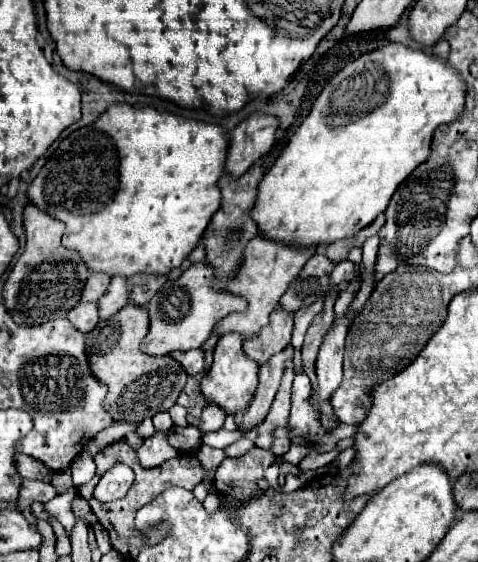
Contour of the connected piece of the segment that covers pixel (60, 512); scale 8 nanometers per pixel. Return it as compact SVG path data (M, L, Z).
M72 487L66 493L56 496L54 502L45 504L47 512L63 524L67 536L71 536L71 530L75 526L75 518L73 518L73 512L71 512L71 502L73 502L75 496L77 496L77 492L75 492L75 487Z

